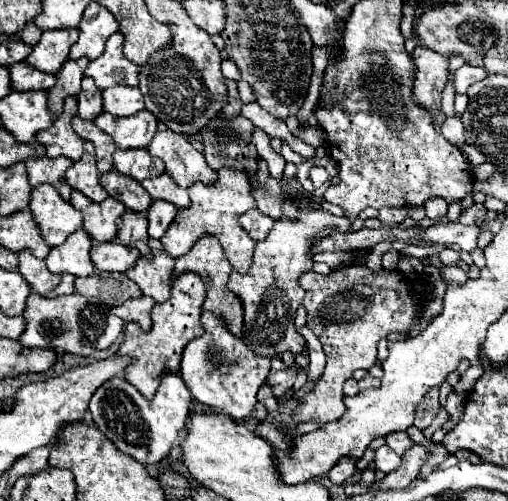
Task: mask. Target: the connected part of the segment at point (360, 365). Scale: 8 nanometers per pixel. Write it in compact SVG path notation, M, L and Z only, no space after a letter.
M344 265L328 275L308 271L300 277L306 291L302 305L308 309L308 327L320 339L326 353L326 369L314 389L302 397L294 409L292 421L330 423L346 411L342 403L342 385L356 369L370 369L376 363L376 345L390 333L406 333L422 313L422 305L414 301L412 283L398 271L372 273L368 267Z

